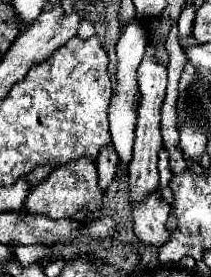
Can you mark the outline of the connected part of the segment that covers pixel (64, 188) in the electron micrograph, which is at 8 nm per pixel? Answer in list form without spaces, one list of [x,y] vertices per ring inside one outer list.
[[[81,157],[77,161],[71,161],[69,165],[55,167],[51,175],[29,193],[25,201],[25,209],[33,215],[47,215],[51,219],[63,219],[63,217],[75,215],[83,207],[87,207],[89,211],[95,211],[97,207],[101,207],[101,199],[103,199],[103,191],[97,185],[97,167],[93,159]]]

